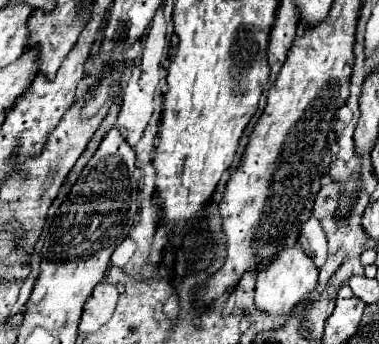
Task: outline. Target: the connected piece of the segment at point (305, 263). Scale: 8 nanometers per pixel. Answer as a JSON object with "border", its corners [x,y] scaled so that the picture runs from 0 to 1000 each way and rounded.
{"border":[[[789,703],[768,721],[747,715],[726,756],[689,762],[673,837],[673,884],[683,901],[704,913],[763,913],[794,866],[810,866],[815,849],[831,843],[831,831],[836,831],[836,779],[826,767],[826,750],[805,738]]]}

